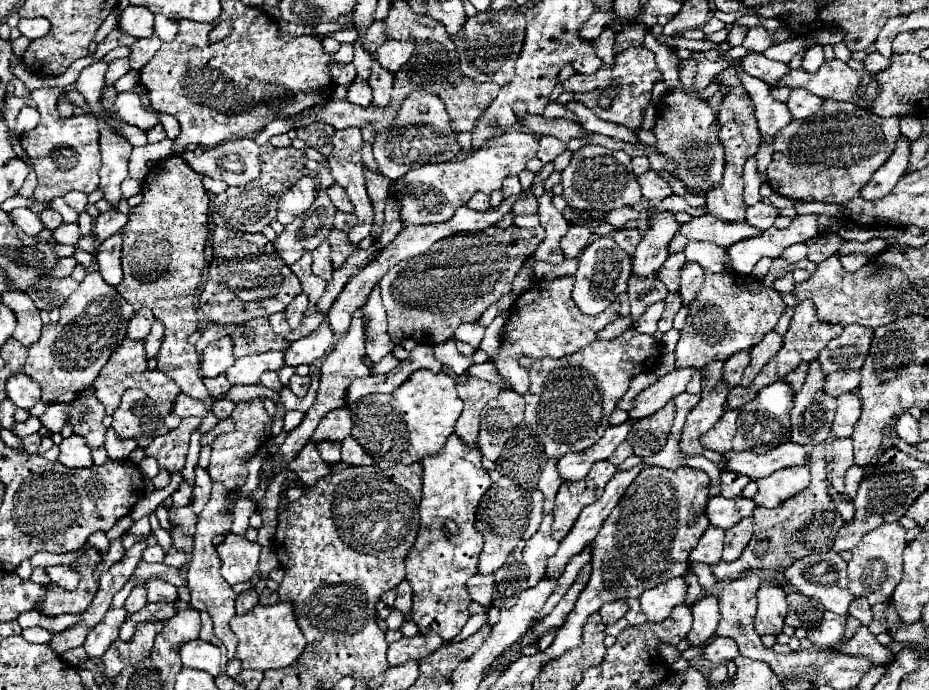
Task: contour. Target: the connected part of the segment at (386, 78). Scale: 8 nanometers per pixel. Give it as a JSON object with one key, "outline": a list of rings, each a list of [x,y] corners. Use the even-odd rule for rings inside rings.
{"outline":[[[374,61],[374,65],[370,67],[370,77],[368,77],[368,85],[374,91],[372,105],[376,105],[376,107],[386,107],[388,105],[390,91],[392,91],[392,81],[394,81],[394,73],[390,73],[388,69],[382,69],[382,65],[378,65]]]}

